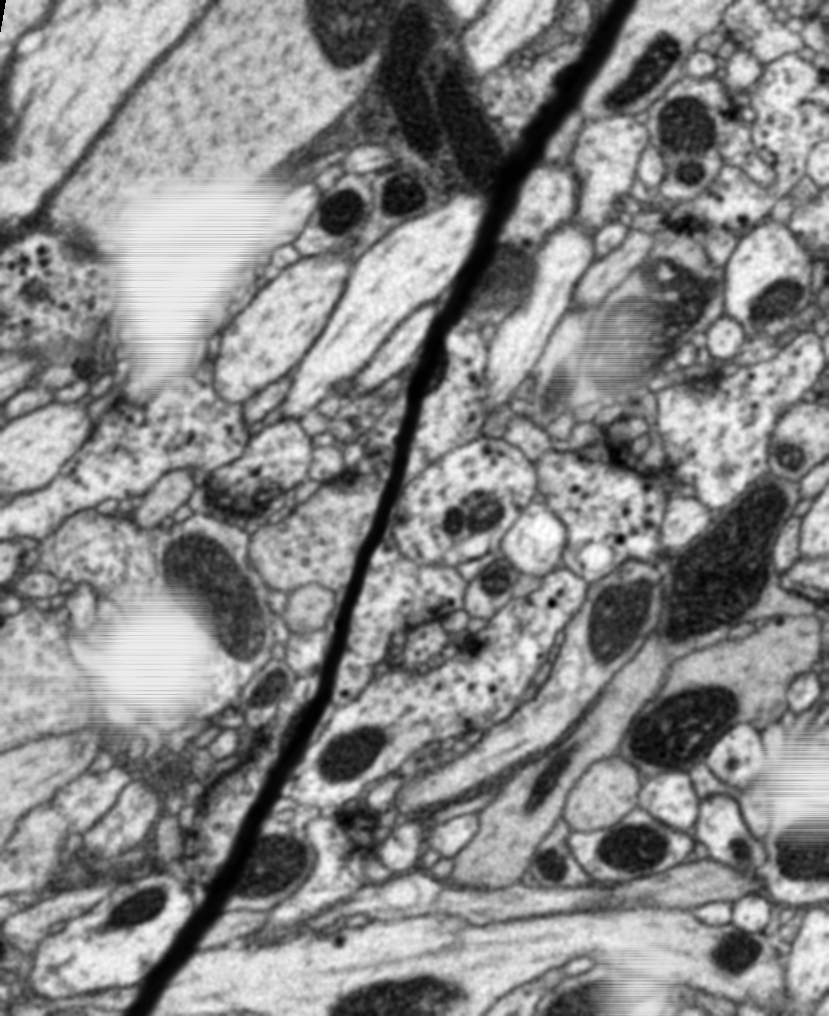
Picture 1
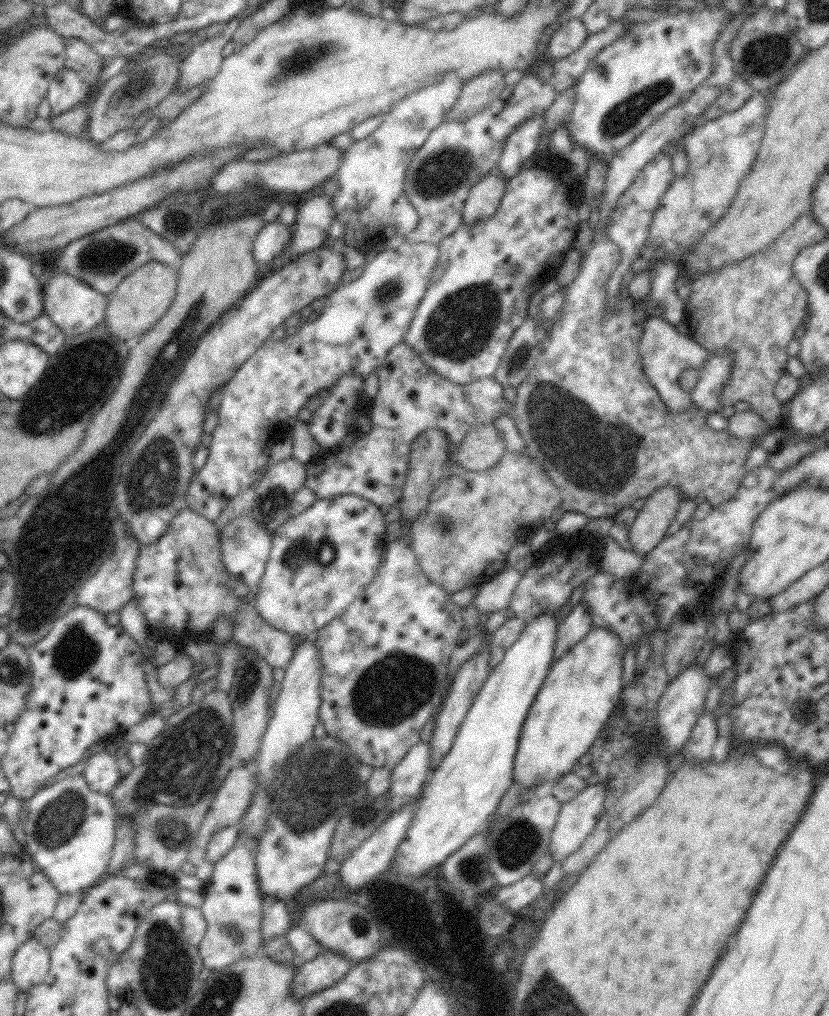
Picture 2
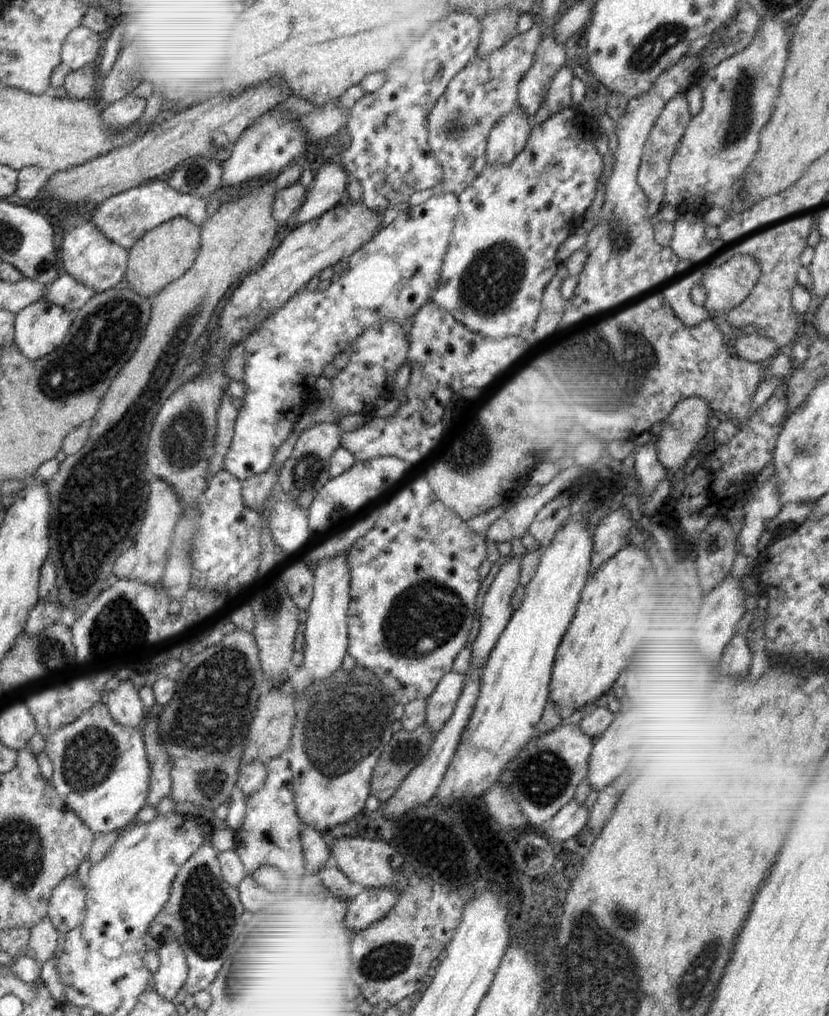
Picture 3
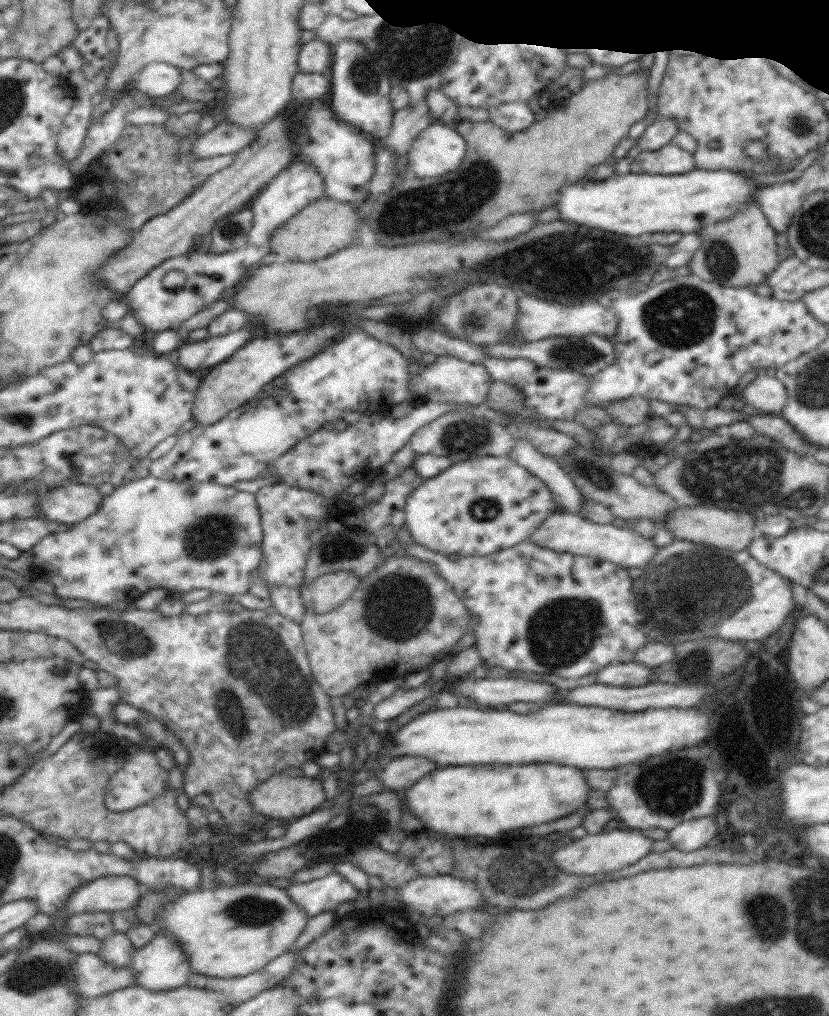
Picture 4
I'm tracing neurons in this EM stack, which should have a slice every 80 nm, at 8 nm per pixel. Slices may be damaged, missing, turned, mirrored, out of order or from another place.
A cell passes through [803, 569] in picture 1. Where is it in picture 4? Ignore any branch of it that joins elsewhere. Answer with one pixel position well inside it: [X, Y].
[671, 161]

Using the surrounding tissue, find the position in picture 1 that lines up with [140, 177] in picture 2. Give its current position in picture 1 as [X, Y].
[581, 923]

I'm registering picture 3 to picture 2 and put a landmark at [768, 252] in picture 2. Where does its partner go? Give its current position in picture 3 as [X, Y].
[792, 197]

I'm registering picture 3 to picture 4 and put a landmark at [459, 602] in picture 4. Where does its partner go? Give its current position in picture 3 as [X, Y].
[437, 497]

